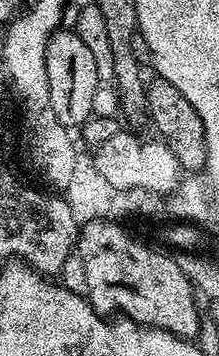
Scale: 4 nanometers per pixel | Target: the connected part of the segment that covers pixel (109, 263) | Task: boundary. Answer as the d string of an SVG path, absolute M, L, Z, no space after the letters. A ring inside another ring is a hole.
M102 219L79 227L75 253L78 258L80 254L80 266L84 269L83 289L88 301L99 314L123 316L143 326L176 334L179 338L195 339L202 310L185 267L183 270L171 258L171 253L159 254L151 250L123 228L119 221Z

